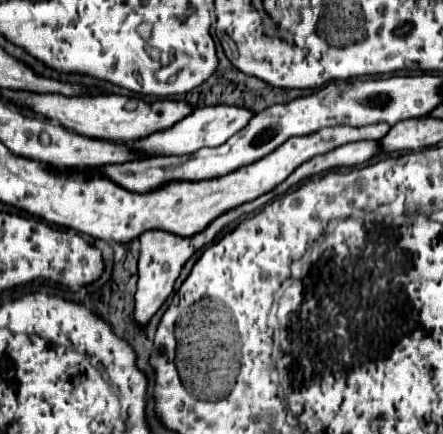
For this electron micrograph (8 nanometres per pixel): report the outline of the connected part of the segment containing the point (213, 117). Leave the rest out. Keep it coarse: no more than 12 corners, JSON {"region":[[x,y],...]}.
{"region":[[196,108],[168,130],[134,142],[154,156],[220,146],[256,112]]}

